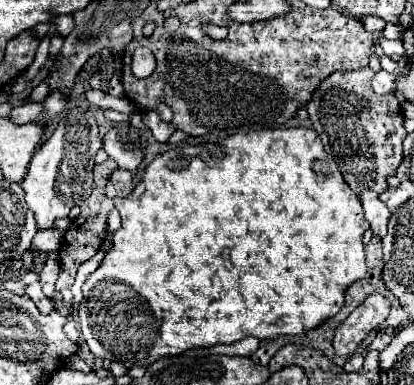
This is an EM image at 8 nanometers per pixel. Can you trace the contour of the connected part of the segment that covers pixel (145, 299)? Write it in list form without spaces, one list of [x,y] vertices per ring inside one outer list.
[[[284,127],[284,129],[264,129],[248,133],[231,133],[220,139],[220,143],[185,146],[183,153],[168,149],[154,157],[146,167],[142,179],[128,197],[116,197],[114,205],[120,211],[122,225],[114,231],[112,249],[102,259],[100,267],[86,279],[82,293],[84,299],[78,305],[80,331],[94,357],[106,361],[120,361],[128,369],[136,365],[150,365],[166,355],[180,355],[192,347],[212,347],[216,343],[236,343],[248,335],[260,339],[272,339],[276,335],[302,335],[304,331],[320,325],[324,319],[334,317],[344,305],[344,291],[354,281],[364,279],[364,245],[362,233],[370,227],[364,219],[362,205],[356,193],[344,181],[336,161],[324,151],[320,137],[308,127]]]

